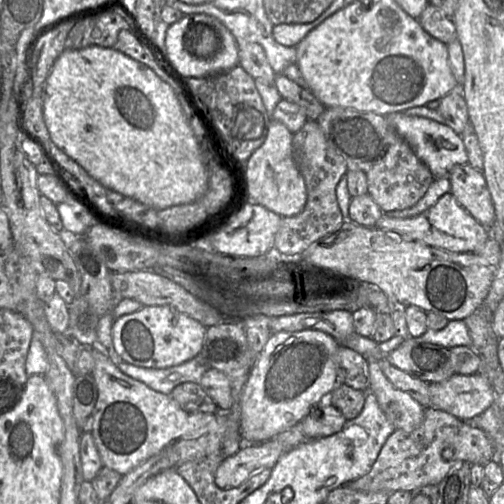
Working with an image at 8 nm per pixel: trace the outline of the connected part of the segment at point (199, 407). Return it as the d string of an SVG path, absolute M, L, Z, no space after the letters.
M199 383L180 384L173 390L171 396L187 412L219 413L216 402Z

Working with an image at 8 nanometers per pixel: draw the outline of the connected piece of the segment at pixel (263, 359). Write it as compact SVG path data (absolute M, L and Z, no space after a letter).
M320 330L272 334L252 368L240 400L241 436L245 444L273 439L300 423L317 404L326 401L339 383L335 354L339 342Z

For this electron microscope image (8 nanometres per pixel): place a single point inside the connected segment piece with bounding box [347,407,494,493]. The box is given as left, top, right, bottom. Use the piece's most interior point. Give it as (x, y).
(408, 460)

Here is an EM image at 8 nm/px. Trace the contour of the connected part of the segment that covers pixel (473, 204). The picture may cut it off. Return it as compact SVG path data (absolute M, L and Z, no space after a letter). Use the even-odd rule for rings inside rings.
M468 163L455 165L449 173L451 193L479 223L491 228L496 219L494 204L482 171Z

